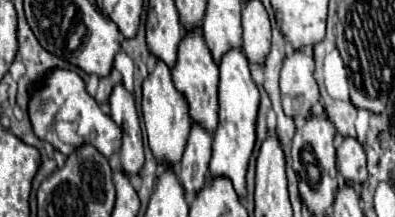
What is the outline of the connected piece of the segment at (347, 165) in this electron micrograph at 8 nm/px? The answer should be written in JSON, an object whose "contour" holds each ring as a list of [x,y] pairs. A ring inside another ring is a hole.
{"contour":[[[344,138],[338,142],[336,168],[340,170],[340,176],[346,180],[346,184],[360,188],[360,184],[366,182],[366,154],[356,138]]]}

